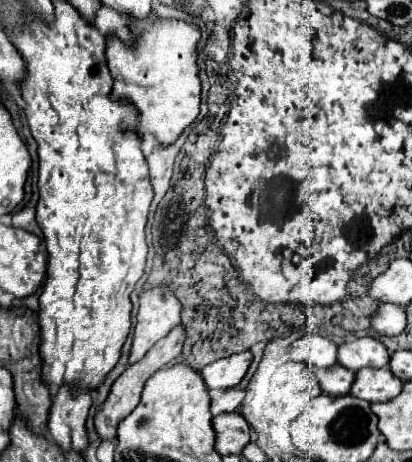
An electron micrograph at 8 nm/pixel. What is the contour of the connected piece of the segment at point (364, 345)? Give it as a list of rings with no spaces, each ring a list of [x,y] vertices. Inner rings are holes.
[[[372,337],[352,339],[338,347],[338,363],[350,371],[360,371],[364,367],[386,367],[390,357],[382,341]]]

